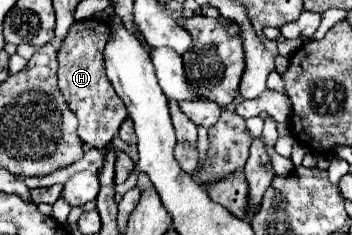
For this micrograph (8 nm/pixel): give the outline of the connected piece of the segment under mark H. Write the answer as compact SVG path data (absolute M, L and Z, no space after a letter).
M88 18L88 20L80 20L76 24L72 24L72 32L68 34L68 48L64 48L64 52L58 52L58 88L68 104L68 108L76 114L78 118L78 136L80 140L90 146L90 148L106 148L110 144L110 140L114 138L114 134L118 132L122 120L128 116L124 102L118 98L118 94L114 92L112 82L106 78L106 66L104 66L104 48L108 42L108 26L104 20L100 18Z

